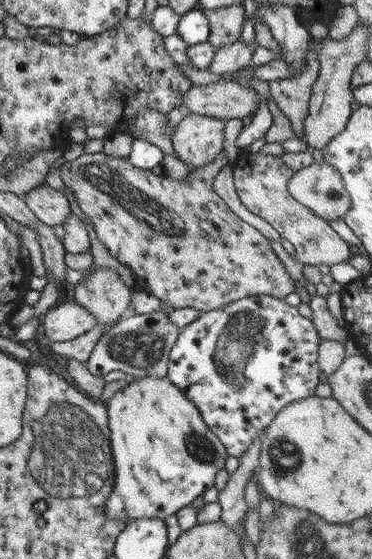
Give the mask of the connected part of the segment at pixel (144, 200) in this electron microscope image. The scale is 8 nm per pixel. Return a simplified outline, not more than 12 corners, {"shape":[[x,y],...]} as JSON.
{"shape":[[82,153],[70,190],[159,308],[283,299],[268,239],[212,190]]}

